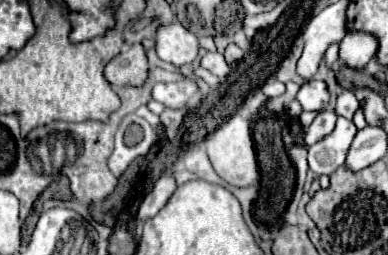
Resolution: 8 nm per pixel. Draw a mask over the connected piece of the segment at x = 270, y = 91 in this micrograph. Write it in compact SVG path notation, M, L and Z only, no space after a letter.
M268 81L268 83L264 83L262 91L264 91L266 97L278 97L278 95L282 95L286 91L286 87L280 81Z

